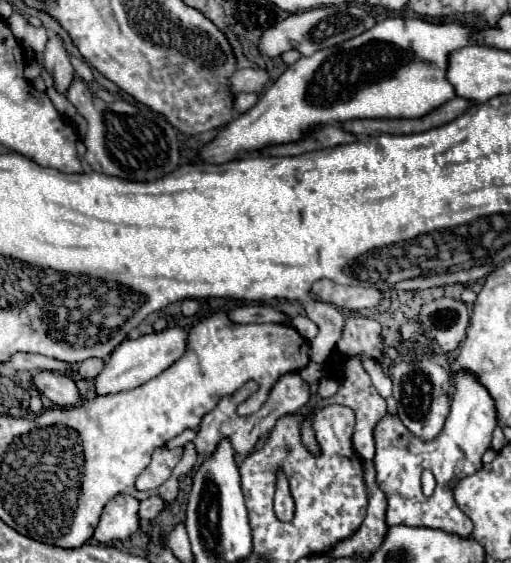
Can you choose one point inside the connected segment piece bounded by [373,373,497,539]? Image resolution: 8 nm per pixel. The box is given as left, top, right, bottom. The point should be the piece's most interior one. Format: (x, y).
(400, 458)

